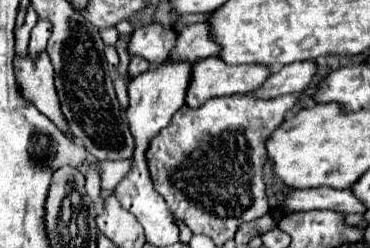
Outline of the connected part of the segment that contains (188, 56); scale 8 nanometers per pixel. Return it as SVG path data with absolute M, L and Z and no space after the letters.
M193 24L185 26L177 34L177 42L169 52L169 62L191 62L195 64L197 60L217 56L219 48L209 42L211 38L207 36L207 24Z

